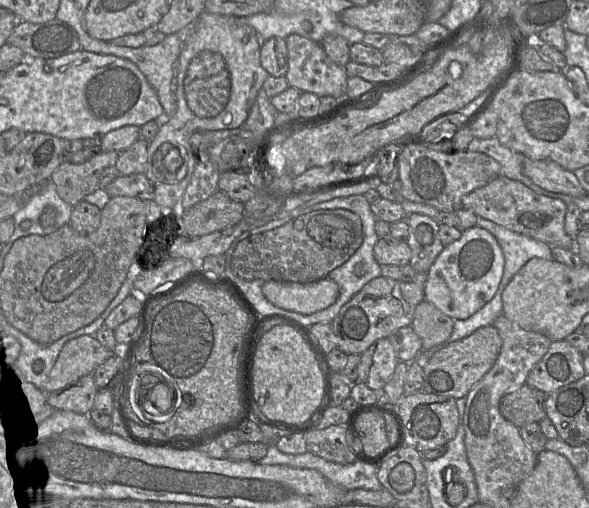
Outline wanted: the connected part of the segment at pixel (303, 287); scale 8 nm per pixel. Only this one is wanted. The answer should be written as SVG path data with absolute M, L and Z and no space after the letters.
M329 278L310 283L270 280L264 282L262 293L276 307L300 314L313 314L337 300L339 287Z

